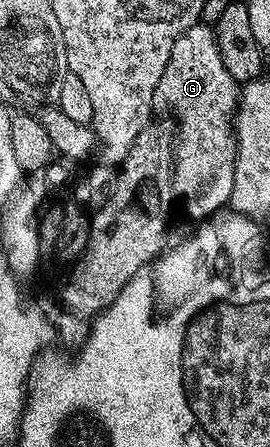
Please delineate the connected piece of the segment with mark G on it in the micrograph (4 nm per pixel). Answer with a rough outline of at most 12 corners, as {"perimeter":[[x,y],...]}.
{"perimeter":[[213,28],[184,31],[154,107],[178,117],[172,180],[190,217],[229,206],[239,82]]}

